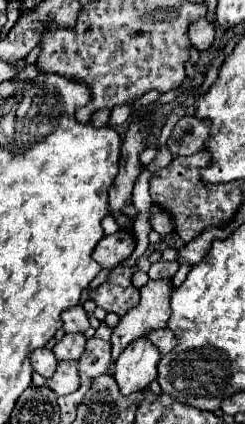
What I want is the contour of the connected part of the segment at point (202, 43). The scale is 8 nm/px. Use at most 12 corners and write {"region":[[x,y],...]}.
{"region":[[207,18],[191,26],[193,48],[205,52],[213,46],[215,28]]}

